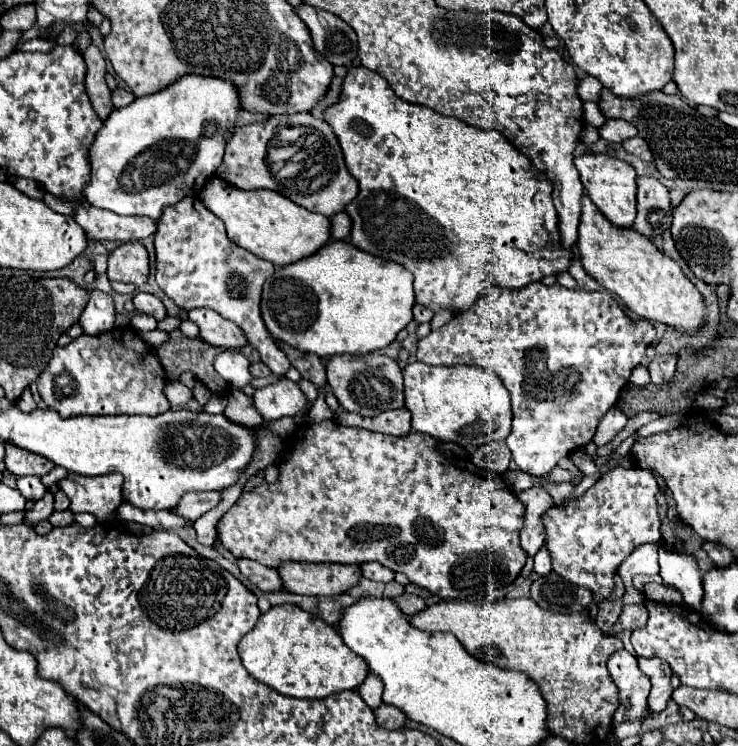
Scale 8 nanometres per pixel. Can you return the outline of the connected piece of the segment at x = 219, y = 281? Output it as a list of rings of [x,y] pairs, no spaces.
[[[184,197],[176,205],[164,209],[154,235],[154,247],[156,283],[178,307],[186,311],[210,307],[222,317],[234,321],[270,371],[274,375],[286,375],[290,361],[266,331],[260,311],[262,285],[274,273],[274,265],[270,265],[270,261],[262,261],[234,245],[234,241],[228,239],[222,221],[218,221],[218,217],[214,217],[214,213],[210,213],[198,197]]]

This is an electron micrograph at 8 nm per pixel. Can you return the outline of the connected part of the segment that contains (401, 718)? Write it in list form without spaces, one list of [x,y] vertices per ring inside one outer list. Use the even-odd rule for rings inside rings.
[[[382,703],[378,709],[374,709],[374,715],[376,715],[378,725],[382,725],[386,729],[402,729],[406,723],[406,715],[400,709],[386,705],[386,703]]]

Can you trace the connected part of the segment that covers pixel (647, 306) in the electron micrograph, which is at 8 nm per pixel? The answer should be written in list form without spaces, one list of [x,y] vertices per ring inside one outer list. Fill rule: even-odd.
[[[584,193],[582,195],[582,217],[580,217],[580,227],[578,227],[578,249],[580,249],[580,261],[584,271],[598,281],[604,289],[610,293],[618,295],[626,307],[630,307],[638,317],[644,317],[648,321],[658,321],[658,323],[668,323],[678,327],[684,333],[694,331],[702,319],[704,319],[704,301],[702,295],[696,291],[696,287],[686,279],[682,269],[678,267],[676,261],[672,261],[668,255],[658,251],[658,247],[636,233],[632,227],[616,227],[612,225],[590,201],[590,197]]]

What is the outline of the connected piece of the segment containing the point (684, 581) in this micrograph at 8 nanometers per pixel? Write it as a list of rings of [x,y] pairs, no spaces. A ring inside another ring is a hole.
[[[662,541],[658,543],[660,557],[660,577],[666,585],[678,589],[684,597],[684,603],[692,609],[700,609],[702,601],[702,579],[698,571],[698,561],[688,553],[668,551]]]

